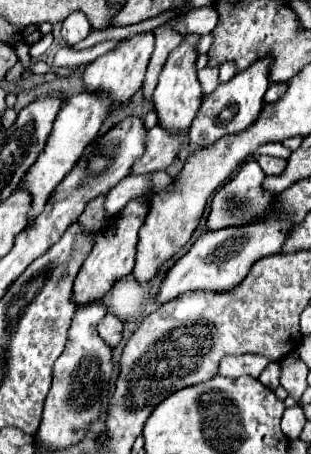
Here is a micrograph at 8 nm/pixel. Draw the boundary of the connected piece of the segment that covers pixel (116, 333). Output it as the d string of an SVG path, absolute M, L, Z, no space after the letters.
M106 314L98 324L98 334L106 344L114 348L122 340L122 322L114 314Z

